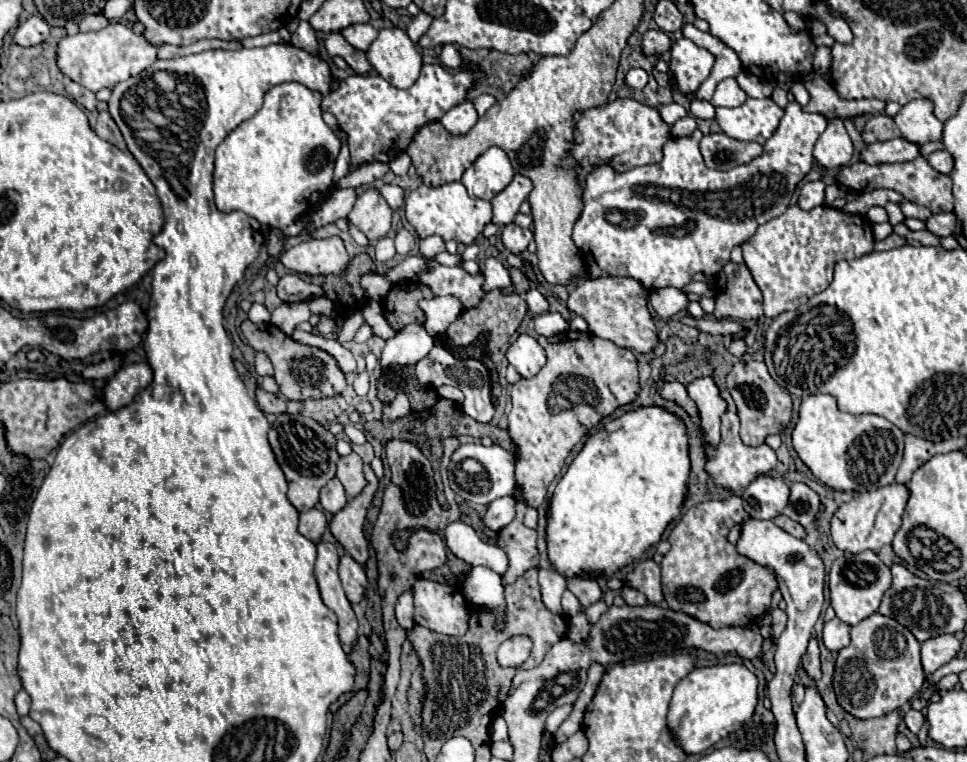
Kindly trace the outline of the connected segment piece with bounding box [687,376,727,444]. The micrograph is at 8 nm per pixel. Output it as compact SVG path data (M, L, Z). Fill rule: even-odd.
M701 376L689 382L687 394L691 400L695 400L701 416L701 424L707 430L707 440L709 444L719 442L719 426L721 426L721 416L727 412L727 402L723 400L715 380L711 376Z

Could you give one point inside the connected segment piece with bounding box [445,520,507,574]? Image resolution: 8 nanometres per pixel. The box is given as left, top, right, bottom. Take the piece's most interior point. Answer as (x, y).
(462, 540)

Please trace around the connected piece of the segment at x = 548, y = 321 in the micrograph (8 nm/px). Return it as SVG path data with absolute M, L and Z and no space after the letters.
M545 312L533 318L535 320L535 332L541 336L555 336L559 332L569 330L569 322L557 314L557 312Z

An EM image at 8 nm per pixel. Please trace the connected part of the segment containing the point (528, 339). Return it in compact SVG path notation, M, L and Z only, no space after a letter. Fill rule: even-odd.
M521 334L509 346L507 360L521 378L533 378L545 364L545 352L533 336Z

